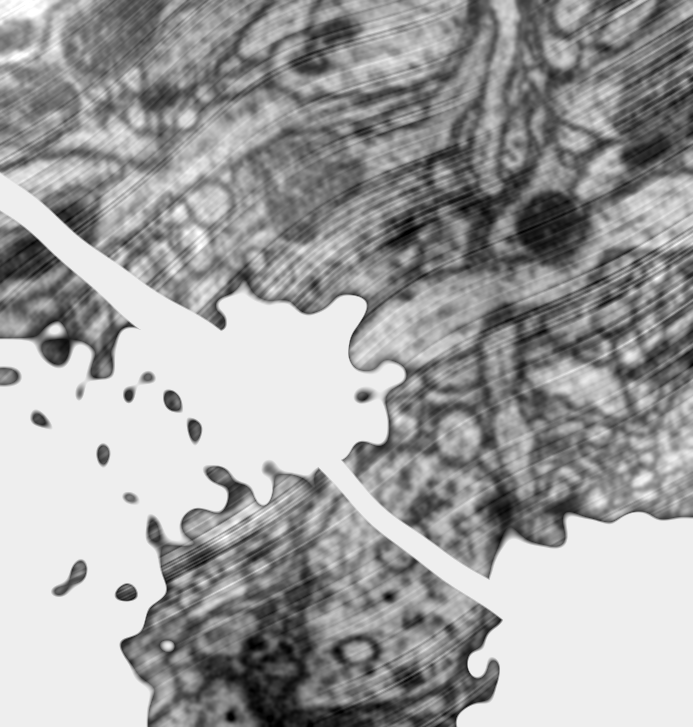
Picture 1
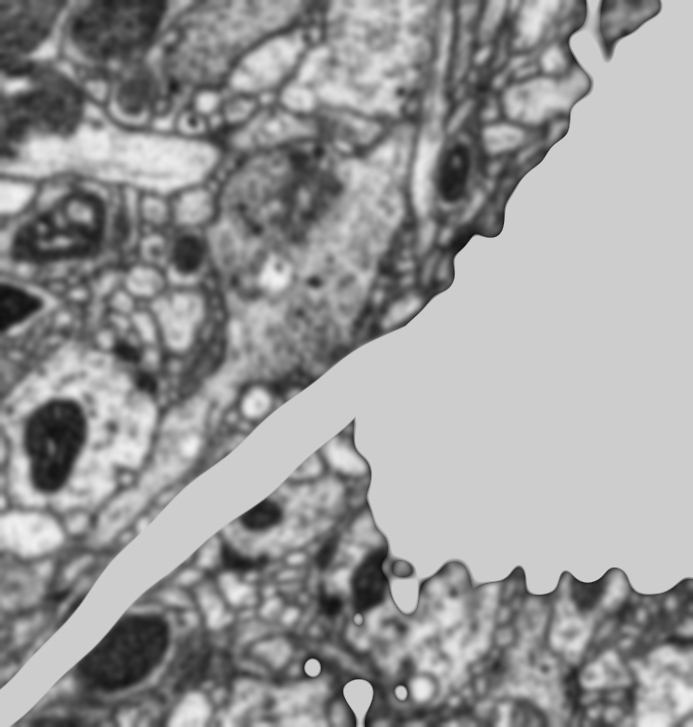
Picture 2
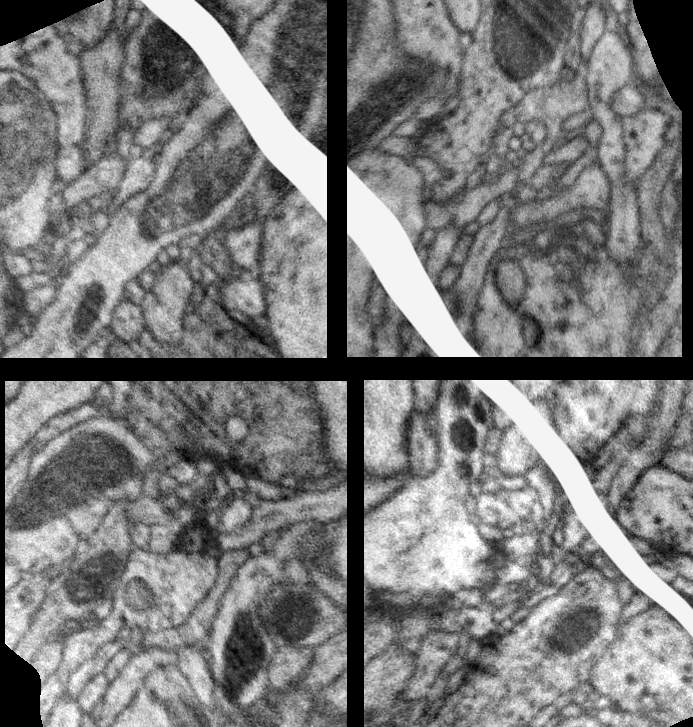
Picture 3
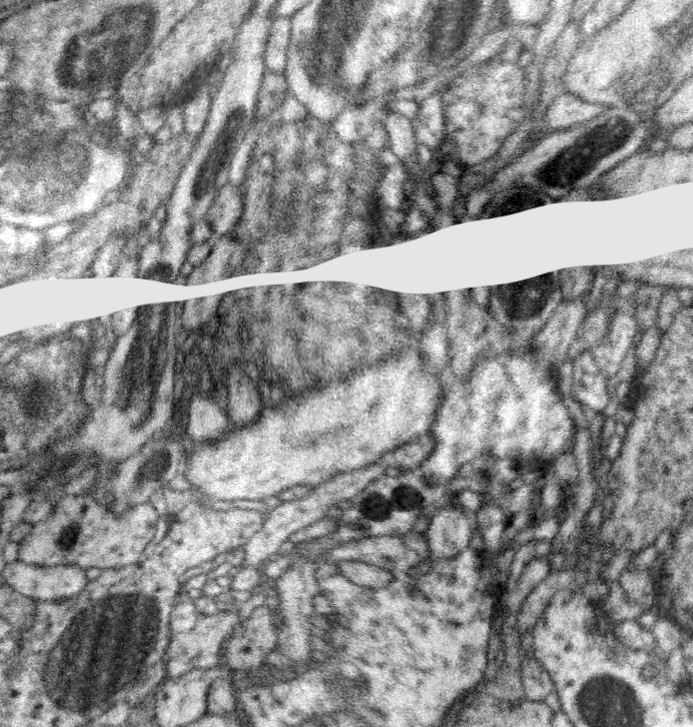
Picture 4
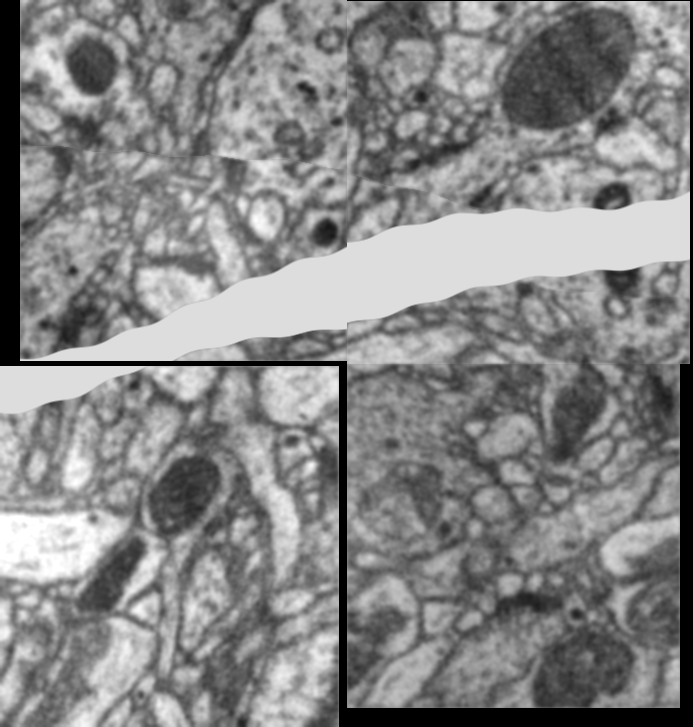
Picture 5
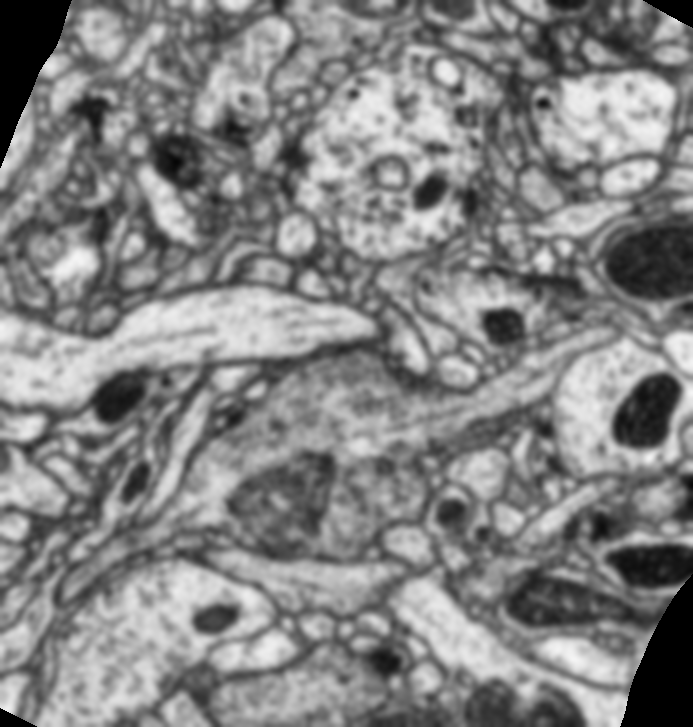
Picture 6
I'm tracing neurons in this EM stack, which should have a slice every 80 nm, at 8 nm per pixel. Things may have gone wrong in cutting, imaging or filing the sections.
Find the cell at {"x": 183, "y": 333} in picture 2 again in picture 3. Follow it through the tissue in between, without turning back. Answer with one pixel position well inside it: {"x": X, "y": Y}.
{"x": 162, "y": 315}

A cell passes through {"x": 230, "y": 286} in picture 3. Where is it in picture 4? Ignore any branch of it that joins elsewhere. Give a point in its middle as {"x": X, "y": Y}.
{"x": 241, "y": 403}

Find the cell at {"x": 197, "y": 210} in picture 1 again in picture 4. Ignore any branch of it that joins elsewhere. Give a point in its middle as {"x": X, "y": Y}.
{"x": 227, "y": 208}

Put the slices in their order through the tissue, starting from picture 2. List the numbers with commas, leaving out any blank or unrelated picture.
2, 6, 1, 5, 4, 3

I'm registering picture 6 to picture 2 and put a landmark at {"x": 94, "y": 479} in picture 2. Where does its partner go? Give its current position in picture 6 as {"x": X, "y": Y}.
{"x": 620, "y": 369}

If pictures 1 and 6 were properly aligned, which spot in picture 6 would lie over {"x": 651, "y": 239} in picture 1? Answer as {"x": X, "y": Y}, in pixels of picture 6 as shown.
{"x": 54, "y": 344}

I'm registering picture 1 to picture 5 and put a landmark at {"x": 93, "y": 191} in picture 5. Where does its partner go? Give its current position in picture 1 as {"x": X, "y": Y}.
{"x": 653, "y": 503}

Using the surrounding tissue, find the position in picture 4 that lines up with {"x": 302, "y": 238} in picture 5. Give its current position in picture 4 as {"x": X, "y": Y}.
{"x": 407, "y": 501}

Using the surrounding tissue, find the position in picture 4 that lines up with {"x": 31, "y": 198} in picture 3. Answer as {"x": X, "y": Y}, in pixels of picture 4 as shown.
{"x": 101, "y": 173}

